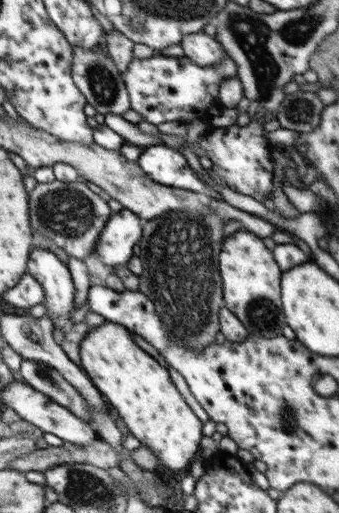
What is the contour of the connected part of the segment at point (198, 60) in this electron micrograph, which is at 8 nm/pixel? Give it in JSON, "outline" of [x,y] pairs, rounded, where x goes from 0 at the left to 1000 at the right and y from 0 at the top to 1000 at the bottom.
{"outline":[[[602,60],[552,66],[531,86],[549,111],[590,131],[643,131],[643,123],[670,107],[658,90],[634,72]]]}

